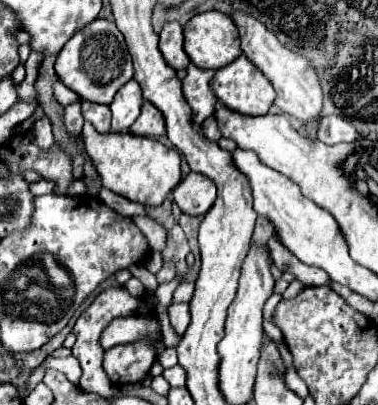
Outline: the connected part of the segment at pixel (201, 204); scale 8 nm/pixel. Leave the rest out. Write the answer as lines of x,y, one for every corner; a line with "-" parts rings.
188,173
188,177
180,181
180,185
172,191
172,197
182,213
204,215
216,199
216,185
204,175

